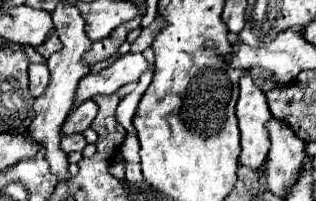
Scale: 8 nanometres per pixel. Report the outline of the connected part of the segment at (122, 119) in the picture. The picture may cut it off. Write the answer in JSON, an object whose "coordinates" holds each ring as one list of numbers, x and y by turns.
{"coordinates":[[145,73,145,75,141,77,141,81,137,83,137,89,135,89,133,93,129,93,129,95,119,103,119,107,117,107,117,119,119,119,119,123,125,127,127,133,133,133,133,135,137,133,137,131,133,129,135,109,137,109,137,105,139,105,139,101,141,101,145,89,149,87,151,79,153,79,153,73]]}

